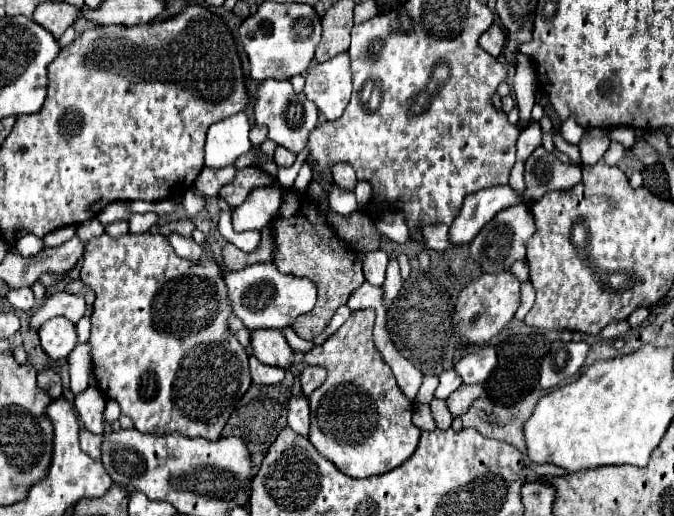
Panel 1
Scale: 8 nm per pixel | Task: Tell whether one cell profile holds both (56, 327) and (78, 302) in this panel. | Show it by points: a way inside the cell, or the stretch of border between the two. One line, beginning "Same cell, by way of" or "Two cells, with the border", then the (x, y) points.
Two cells, with the border (38, 331), (38, 329), (47, 320), (50, 320), (51, 318), (55, 318), (57, 316), (64, 316), (64, 318), (70, 320), (72, 324), (76, 324)

